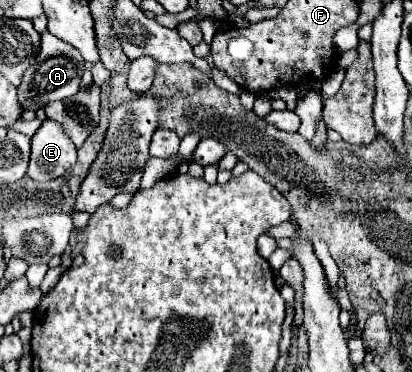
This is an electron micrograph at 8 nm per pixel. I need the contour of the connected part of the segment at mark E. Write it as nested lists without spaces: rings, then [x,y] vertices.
[[[43,120],[41,128],[31,138],[29,176],[45,182],[63,176],[77,160],[77,148],[65,134],[63,126],[53,120]]]

